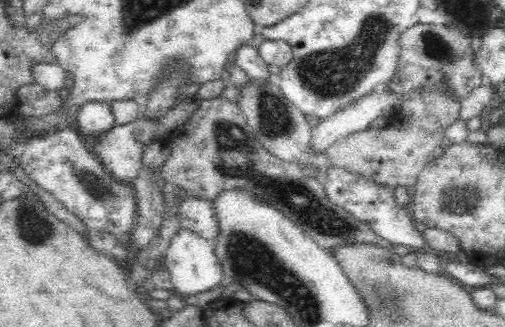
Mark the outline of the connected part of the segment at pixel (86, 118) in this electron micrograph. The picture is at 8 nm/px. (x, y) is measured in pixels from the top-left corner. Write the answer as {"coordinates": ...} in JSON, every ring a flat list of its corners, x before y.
{"coordinates":[[108,100,83,103,82,110,73,122,92,150,96,144,100,144,102,138,106,138,106,134,110,134,110,130,114,130,114,126,117,126,111,102]]}

